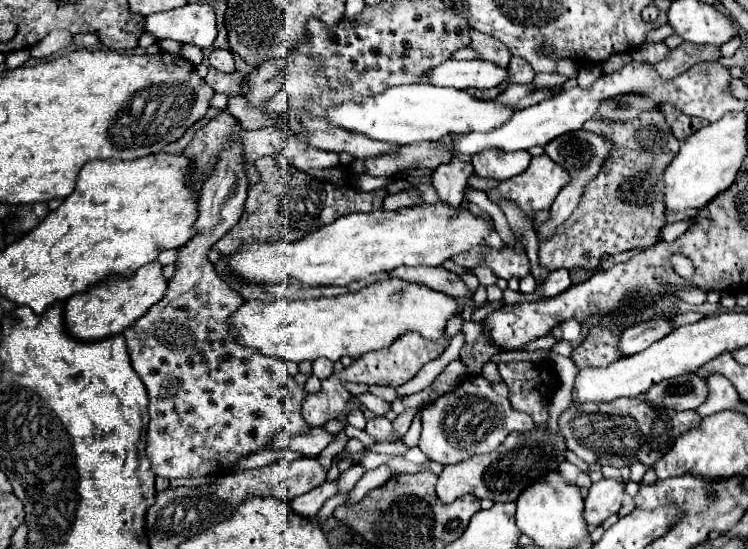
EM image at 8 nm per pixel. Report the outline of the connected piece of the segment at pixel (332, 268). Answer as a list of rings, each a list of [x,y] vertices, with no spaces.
[[[420,203],[416,207],[404,207],[400,211],[370,211],[370,213],[350,213],[340,219],[336,219],[330,225],[320,227],[312,235],[304,237],[296,243],[254,243],[248,247],[240,247],[234,255],[230,255],[226,261],[230,265],[230,271],[252,283],[280,283],[284,279],[296,279],[304,285],[348,285],[352,281],[366,279],[374,273],[388,273],[400,265],[428,265],[438,267],[446,259],[470,251],[476,245],[482,245],[488,233],[494,229],[492,219],[486,221],[484,217],[478,217],[470,213],[466,207],[450,207],[448,203]]]

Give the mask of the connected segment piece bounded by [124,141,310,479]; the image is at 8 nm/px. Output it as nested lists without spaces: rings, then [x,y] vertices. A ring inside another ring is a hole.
[[[232,141],[228,149],[220,151],[214,173],[202,185],[200,215],[196,223],[196,229],[200,233],[188,245],[178,249],[178,269],[176,275],[170,279],[164,299],[152,305],[146,315],[142,315],[132,327],[124,331],[132,357],[132,367],[140,375],[150,397],[146,453],[152,461],[152,471],[158,477],[178,479],[202,477],[212,473],[226,475],[232,471],[238,459],[268,449],[278,433],[286,433],[286,437],[296,437],[310,431],[310,425],[304,421],[304,415],[300,411],[308,393],[288,373],[286,361],[260,355],[260,351],[256,351],[254,347],[240,347],[232,331],[228,331],[226,321],[232,311],[236,311],[244,303],[244,299],[240,299],[240,295],[236,295],[236,291],[218,277],[214,265],[206,259],[210,247],[232,225],[238,223],[248,197],[248,187],[250,183],[244,167],[244,155],[240,155],[240,143]],[[170,377],[176,377],[180,383],[170,385],[166,381]]]

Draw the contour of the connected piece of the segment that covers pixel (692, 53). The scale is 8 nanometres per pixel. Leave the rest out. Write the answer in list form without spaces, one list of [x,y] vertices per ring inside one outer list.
[[[684,41],[680,47],[672,49],[668,53],[666,59],[662,59],[660,63],[656,63],[656,71],[660,73],[662,79],[672,79],[680,73],[684,73],[686,69],[690,69],[692,65],[700,63],[700,61],[716,61],[720,59],[720,47],[712,47],[712,45],[694,45]]]

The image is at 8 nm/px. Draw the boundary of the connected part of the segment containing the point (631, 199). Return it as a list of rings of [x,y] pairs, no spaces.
[[[660,109],[644,111],[640,117],[632,121],[606,121],[600,117],[592,117],[584,123],[584,131],[592,131],[596,135],[604,135],[606,139],[612,139],[616,143],[616,151],[608,157],[608,163],[600,169],[600,175],[584,187],[584,195],[576,207],[576,211],[556,229],[556,235],[548,241],[540,241],[540,263],[554,271],[554,269],[596,269],[600,259],[604,255],[622,253],[628,249],[646,249],[660,241],[660,231],[664,227],[664,167],[674,159],[674,155],[680,149],[680,141],[672,135],[672,129],[668,127],[664,113]]]

